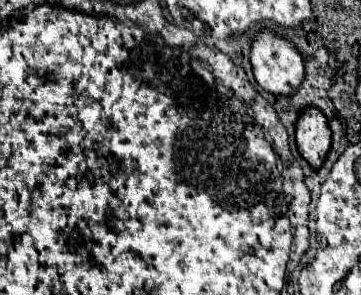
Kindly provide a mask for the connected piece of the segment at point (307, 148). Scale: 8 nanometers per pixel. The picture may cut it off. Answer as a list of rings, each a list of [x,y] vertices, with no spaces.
[[[304,109],[296,123],[296,145],[300,155],[316,171],[330,151],[330,127],[322,111]]]

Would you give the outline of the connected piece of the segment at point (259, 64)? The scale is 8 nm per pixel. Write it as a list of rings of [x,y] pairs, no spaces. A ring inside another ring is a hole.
[[[262,31],[254,39],[250,61],[252,61],[252,67],[254,67],[256,83],[264,91],[268,91],[268,93],[272,93],[276,97],[292,97],[300,89],[300,85],[304,81],[304,63],[302,63],[300,53],[296,51],[296,47],[292,43],[288,43],[286,39],[274,37],[270,31]]]

